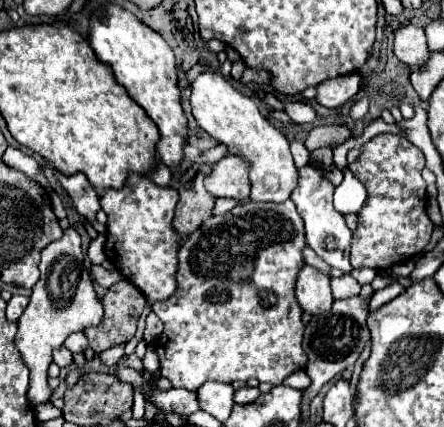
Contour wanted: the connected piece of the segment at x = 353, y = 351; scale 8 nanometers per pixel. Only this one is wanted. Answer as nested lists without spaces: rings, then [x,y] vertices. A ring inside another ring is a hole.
[[[353,296],[347,300],[335,300],[331,310],[325,314],[319,314],[317,318],[311,318],[305,336],[303,336],[303,350],[309,356],[305,372],[313,380],[313,384],[305,390],[303,404],[311,402],[311,398],[337,374],[341,374],[347,366],[355,364],[359,354],[363,352],[365,344],[371,340],[369,328],[367,328],[367,314],[369,314],[369,304],[361,296]]]

